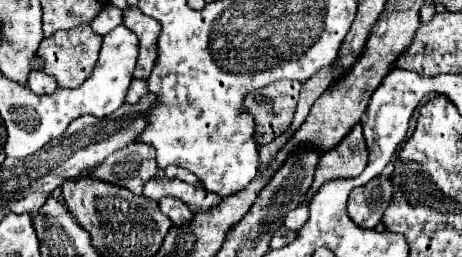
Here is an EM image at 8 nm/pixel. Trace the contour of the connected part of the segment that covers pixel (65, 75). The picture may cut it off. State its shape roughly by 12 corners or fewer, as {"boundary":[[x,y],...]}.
{"boundary":[[90,26],[44,38],[36,54],[58,86],[76,88],[98,60]]}

